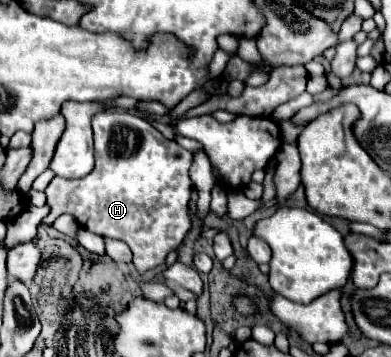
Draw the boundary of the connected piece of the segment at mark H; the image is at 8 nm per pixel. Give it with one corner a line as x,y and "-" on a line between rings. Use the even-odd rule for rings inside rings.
100,111
92,119
94,129
94,147
96,147
96,167
90,175
82,179
62,179
54,177
50,185
46,187
46,197
50,205
50,215
44,219
44,223
52,223
58,215
70,213
76,217
76,221
102,237
108,239
120,239
124,241
132,253
134,253
134,265
140,273
154,269
164,263
166,255
174,251
186,233
192,229
192,217
190,217
190,193
192,193
192,179
190,179
190,167
192,167
192,153
182,149
176,141
164,139
146,119
130,113
130,111

